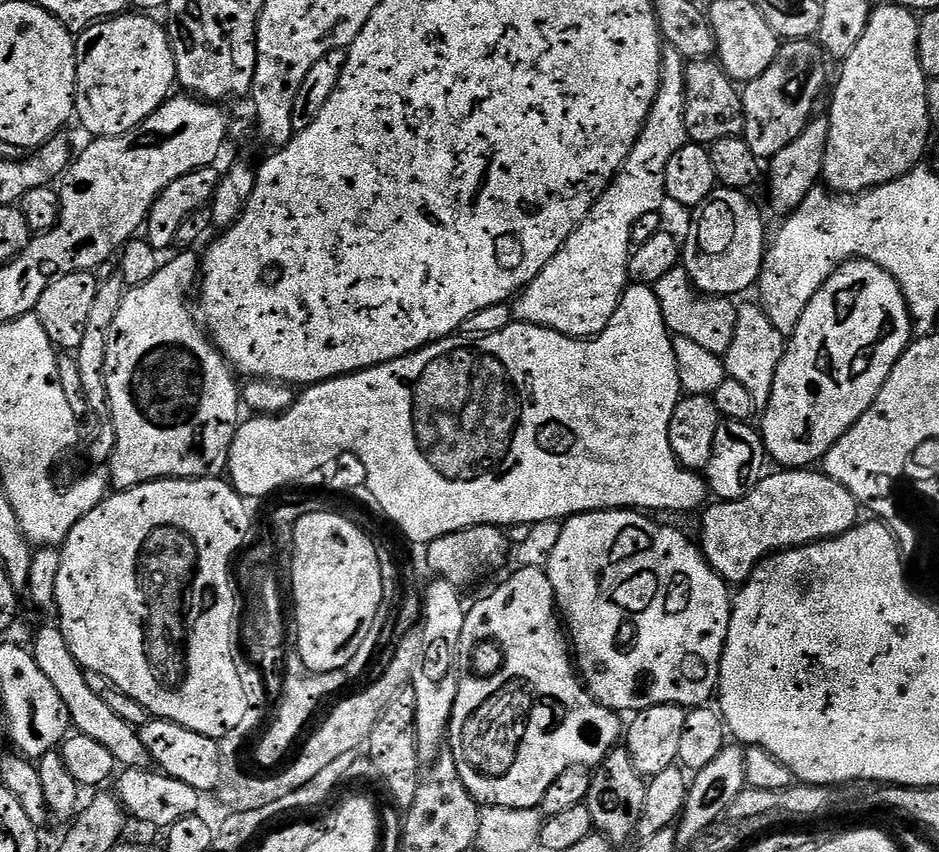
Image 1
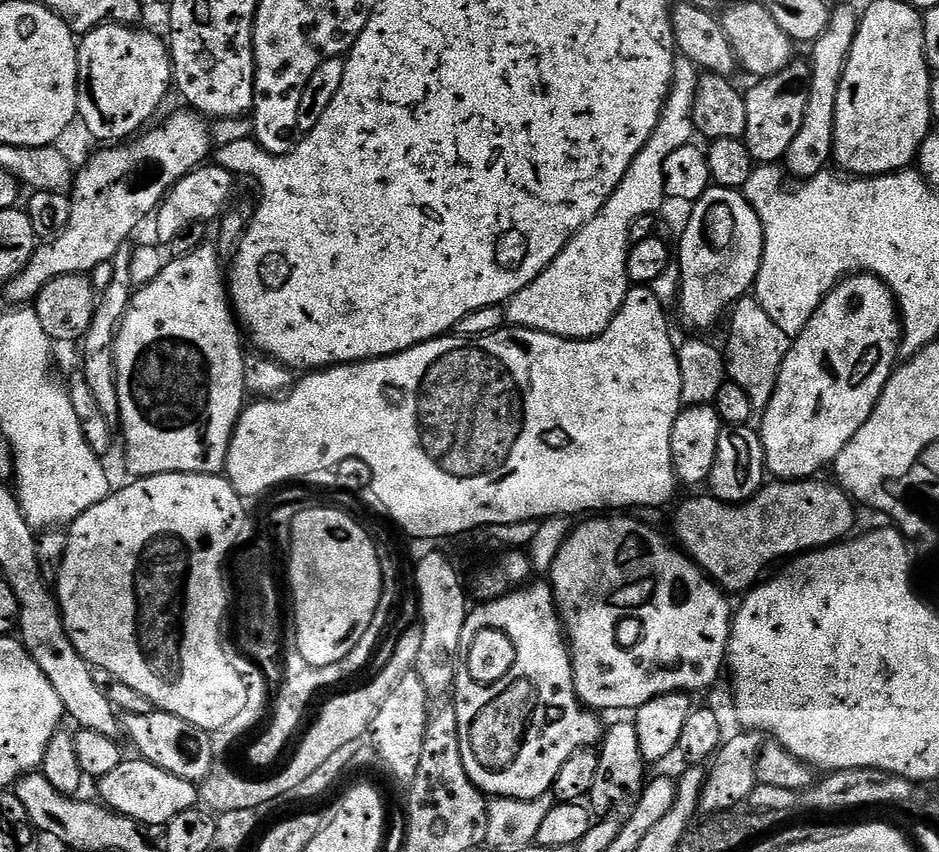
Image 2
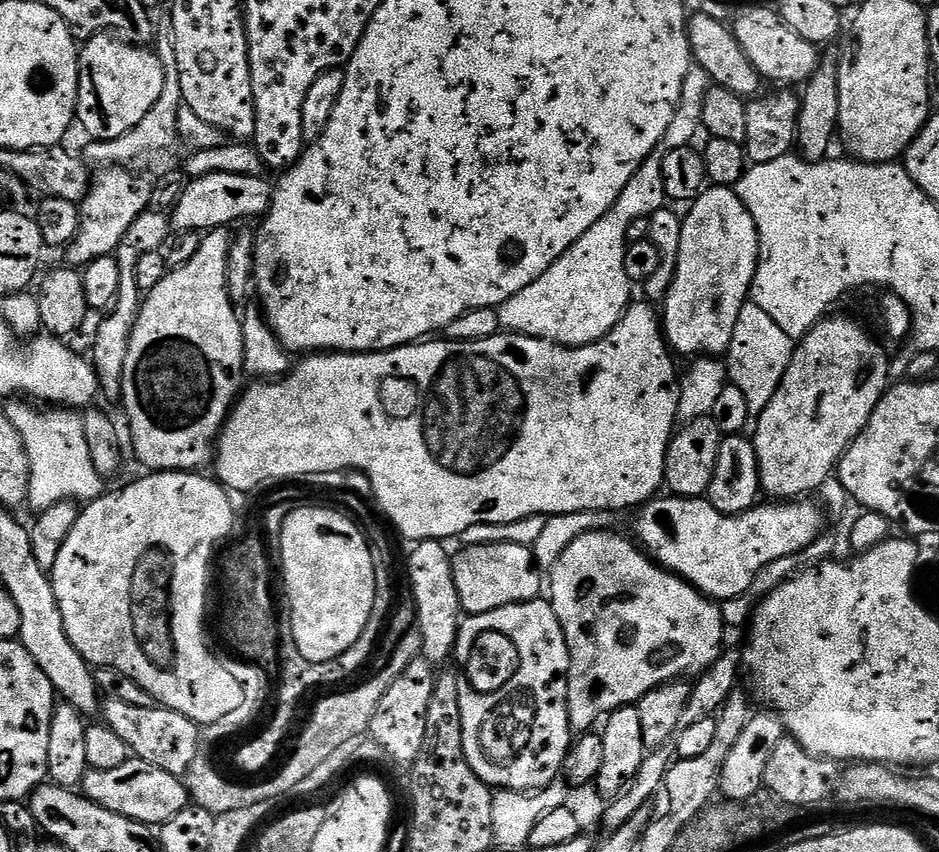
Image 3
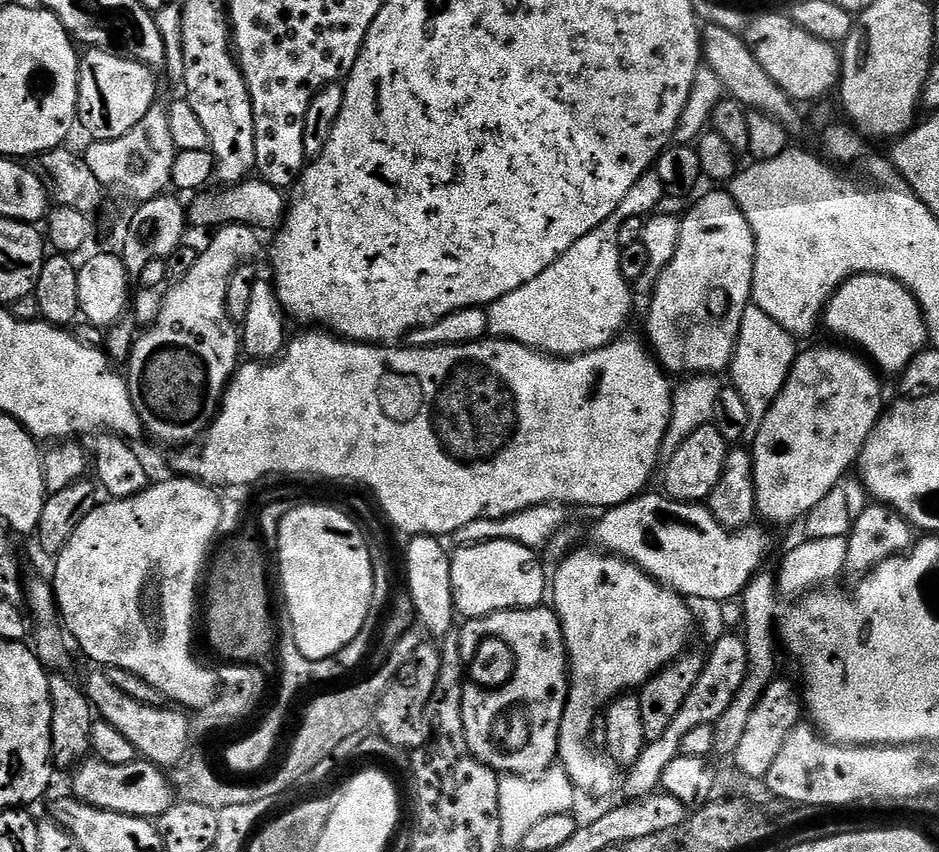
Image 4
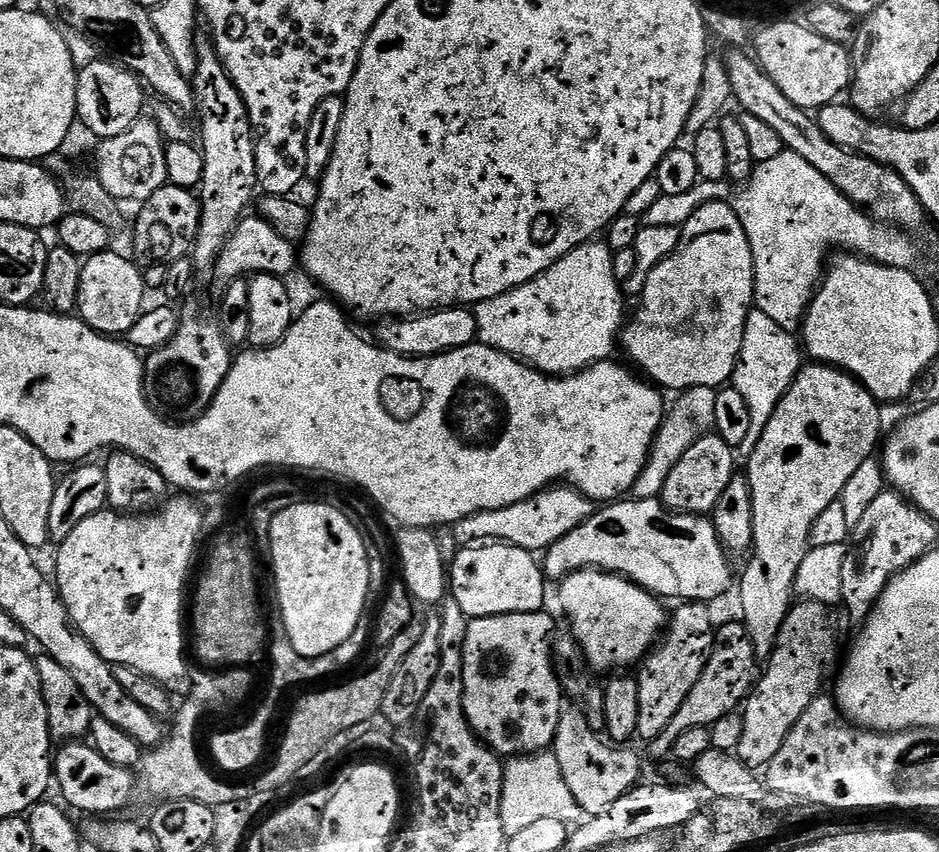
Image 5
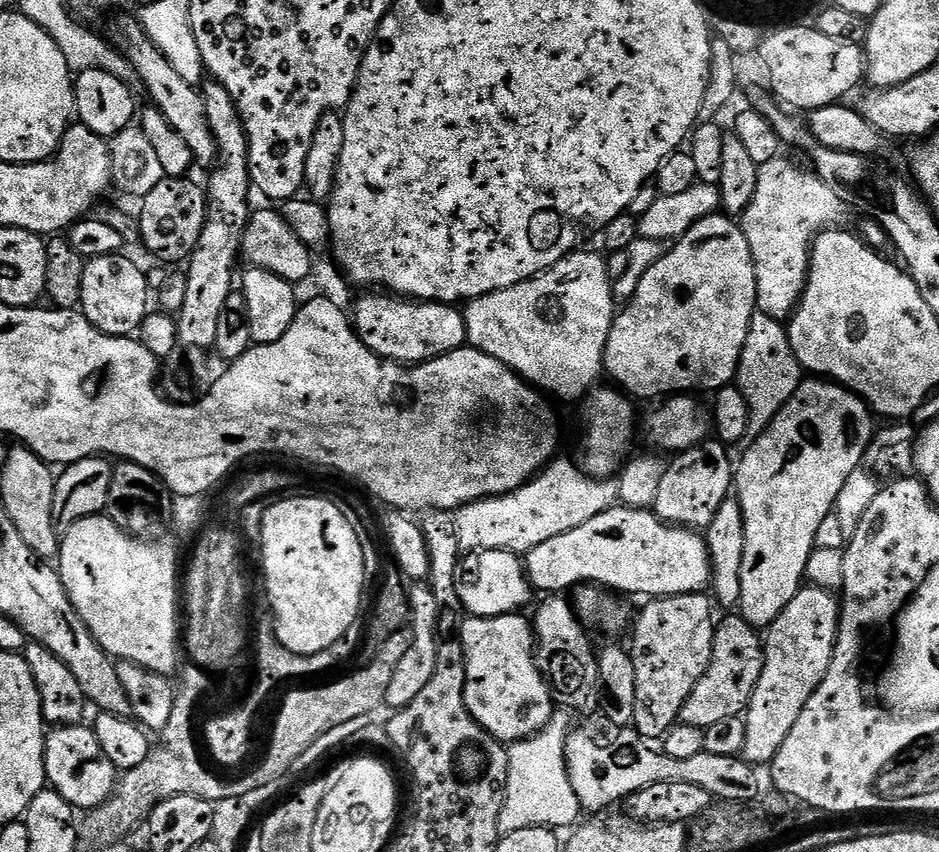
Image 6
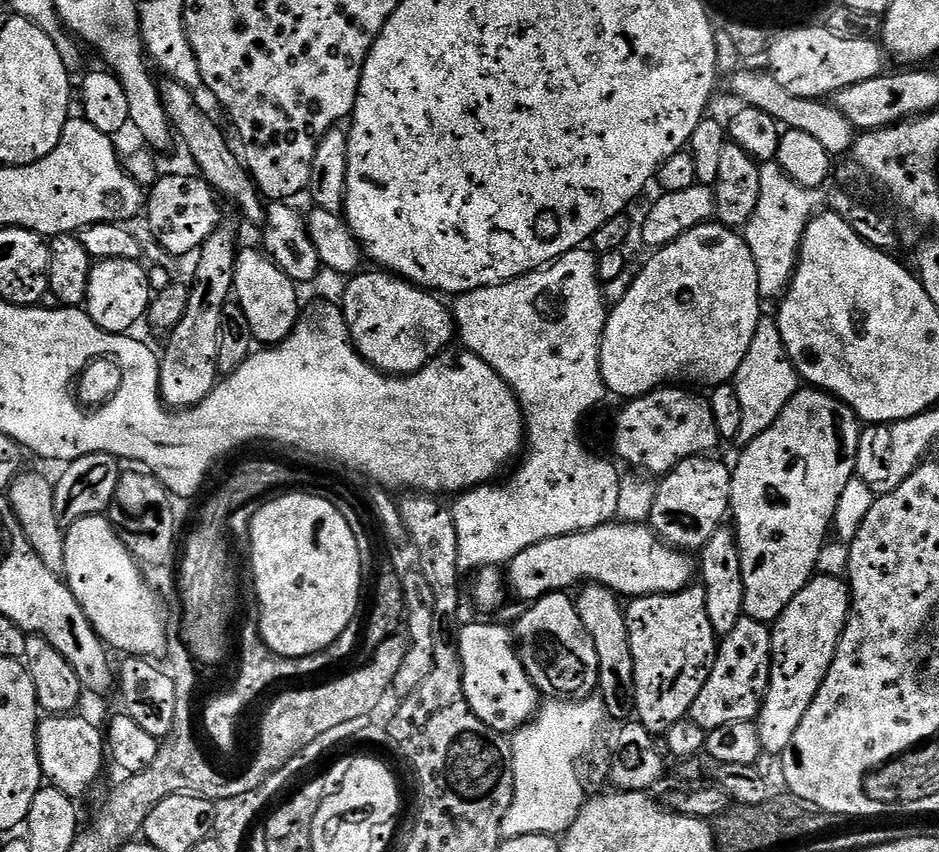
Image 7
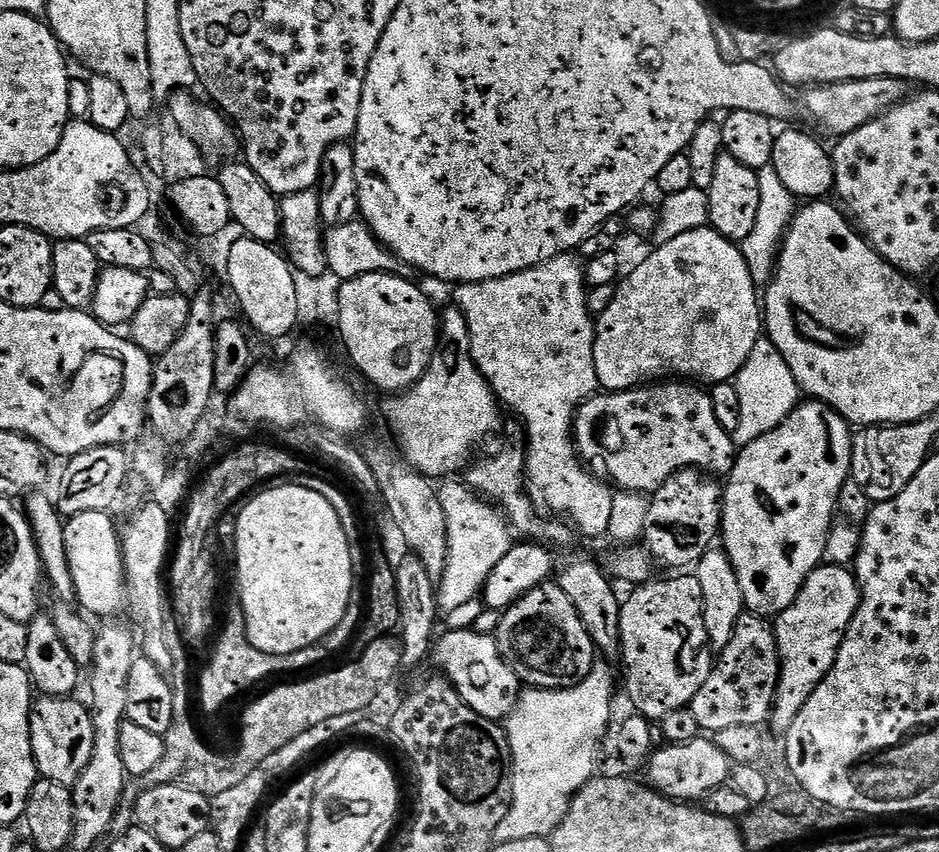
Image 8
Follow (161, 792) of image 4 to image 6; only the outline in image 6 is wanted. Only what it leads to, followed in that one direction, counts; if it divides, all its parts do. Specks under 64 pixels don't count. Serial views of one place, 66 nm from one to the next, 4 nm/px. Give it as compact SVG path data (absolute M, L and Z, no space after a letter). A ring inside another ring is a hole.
M56 726L44 742L44 769L51 791L62 794L77 810L97 808L112 795L118 783L118 769L102 754L95 731L88 726Z

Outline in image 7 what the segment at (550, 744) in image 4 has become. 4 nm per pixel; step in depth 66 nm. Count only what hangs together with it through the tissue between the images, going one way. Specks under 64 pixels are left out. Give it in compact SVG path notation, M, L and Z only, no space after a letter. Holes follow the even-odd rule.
M468 624L458 639L460 664L464 668L464 693L470 702L470 710L486 722L495 732L511 734L527 724L542 708L542 694L532 685L520 661L520 653L514 643L514 636L500 624Z

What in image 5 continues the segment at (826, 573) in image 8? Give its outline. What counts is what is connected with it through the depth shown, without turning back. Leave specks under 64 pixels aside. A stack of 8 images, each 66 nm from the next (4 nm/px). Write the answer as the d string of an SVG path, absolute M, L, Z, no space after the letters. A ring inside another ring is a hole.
M800 600L793 603L782 622L772 657L742 705L742 738L734 755L748 768L767 769L774 754L782 750L782 742L786 742L786 734L790 734L794 722L798 722L798 718L806 714L810 702L821 695L824 667L831 662L832 651L836 648L836 640L828 629L828 612L825 605L814 600Z

